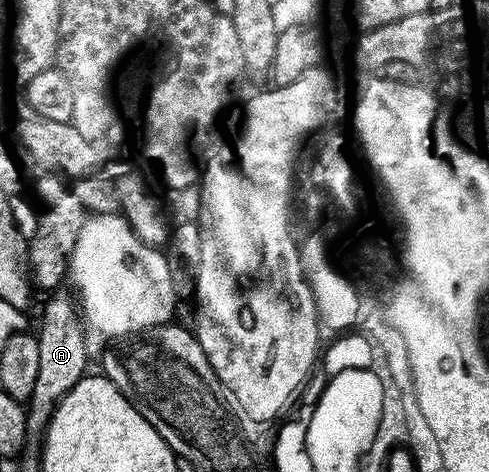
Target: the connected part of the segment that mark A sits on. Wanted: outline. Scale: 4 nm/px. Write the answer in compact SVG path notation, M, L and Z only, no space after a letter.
M56 293L44 307L44 316L40 319L40 331L35 332L38 341L38 381L34 381L34 393L28 398L28 443L41 442L48 422L52 420L52 411L57 403L78 381L83 379L88 367L88 343L82 316L77 304L66 296Z

